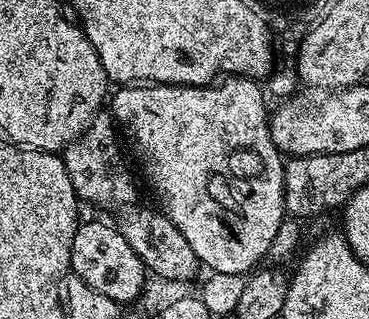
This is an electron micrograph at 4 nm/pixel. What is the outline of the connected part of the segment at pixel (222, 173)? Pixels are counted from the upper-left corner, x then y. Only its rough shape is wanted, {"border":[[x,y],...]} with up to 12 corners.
{"border":[[123,84],[109,113],[208,271],[285,219],[264,87]]}

